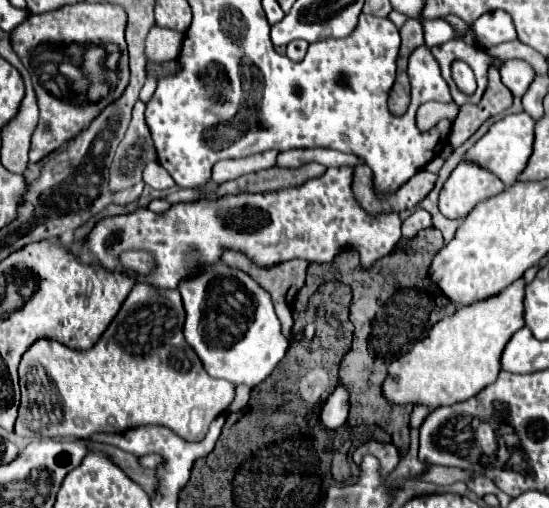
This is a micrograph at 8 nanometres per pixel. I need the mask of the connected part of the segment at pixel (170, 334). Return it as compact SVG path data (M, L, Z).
M140 282L128 294L120 312L92 348L72 350L50 338L40 338L36 344L32 344L24 354L24 366L30 368L34 360L44 366L62 402L62 418L58 424L48 424L48 436L90 438L98 432L122 432L140 424L156 424L168 426L186 440L202 440L216 414L226 412L226 408L232 404L236 386L228 380L208 376L196 352L184 342L184 318L186 314L178 290L156 290L146 282Z

